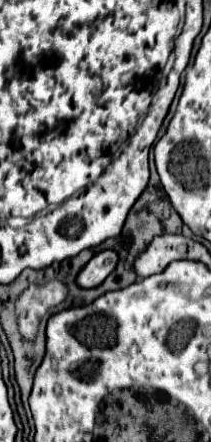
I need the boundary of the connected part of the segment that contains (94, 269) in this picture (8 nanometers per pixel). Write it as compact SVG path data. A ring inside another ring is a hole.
M107 249L107 251L99 251L97 255L93 255L93 259L79 271L75 283L83 289L89 287L97 287L105 281L105 277L115 269L117 265L117 253Z

